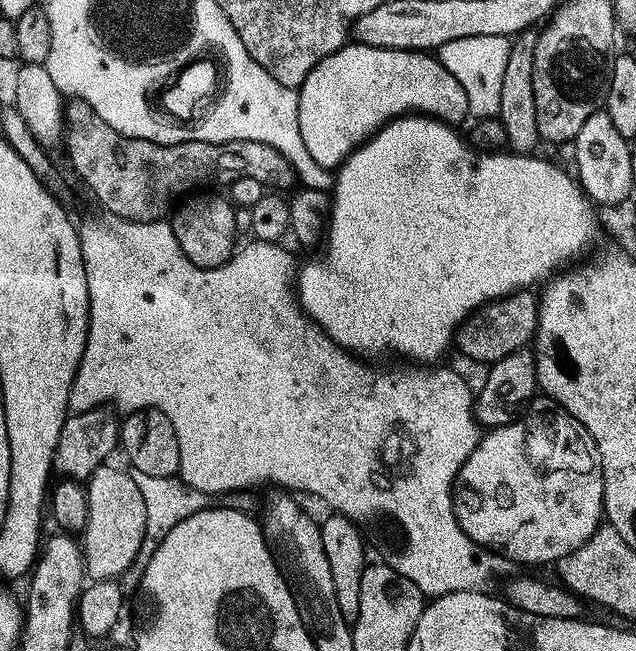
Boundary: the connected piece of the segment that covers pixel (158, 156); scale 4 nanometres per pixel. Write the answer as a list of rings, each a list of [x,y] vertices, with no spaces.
[[[79,98],[67,101],[64,109],[62,142],[64,146],[68,146],[68,160],[72,163],[73,170],[84,179],[85,186],[96,195],[97,202],[108,211],[105,213],[121,220],[150,222],[167,217],[181,197],[197,190],[211,189],[208,188],[211,184],[230,186],[238,178],[249,176],[265,186],[277,184],[280,188],[291,189],[298,180],[290,162],[286,162],[286,158],[282,158],[282,154],[278,154],[278,150],[274,150],[274,146],[268,146],[266,142],[239,140],[215,144],[201,140],[187,140],[181,144],[159,144],[133,136],[122,136],[118,130],[110,126],[110,122],[102,122],[102,118],[98,118],[94,109]]]

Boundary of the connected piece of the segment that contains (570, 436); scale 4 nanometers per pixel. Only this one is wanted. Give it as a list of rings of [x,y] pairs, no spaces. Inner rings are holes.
[[[548,407],[552,408],[544,408],[541,412],[532,412],[529,416],[521,415],[510,424],[485,431],[481,435],[478,446],[470,454],[470,458],[466,458],[466,462],[460,467],[460,473],[457,474],[452,489],[452,509],[458,518],[458,524],[462,526],[462,530],[466,530],[466,534],[471,540],[478,542],[483,548],[488,548],[491,552],[503,556],[513,565],[555,565],[557,560],[570,554],[570,550],[578,550],[578,546],[582,546],[582,542],[586,542],[586,538],[590,538],[590,534],[594,534],[594,530],[600,527],[604,516],[604,471],[600,465],[598,446],[594,442],[594,438],[590,438],[590,430],[586,430],[586,426],[582,426],[582,422],[578,422],[578,418],[571,416],[565,408]]]

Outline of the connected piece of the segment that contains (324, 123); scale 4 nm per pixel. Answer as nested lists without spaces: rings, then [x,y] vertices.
[[[349,42],[318,62],[306,82],[300,85],[298,95],[298,126],[302,130],[302,142],[306,142],[310,158],[329,170],[339,169],[352,151],[398,116],[423,114],[453,126],[460,126],[470,116],[466,90],[462,90],[458,78],[454,78],[454,74],[450,74],[435,55],[424,50],[379,48],[359,42]]]

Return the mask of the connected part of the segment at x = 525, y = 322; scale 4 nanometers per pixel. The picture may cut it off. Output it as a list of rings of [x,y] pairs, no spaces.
[[[517,290],[503,300],[493,300],[476,309],[463,324],[460,325],[454,340],[472,360],[477,360],[483,366],[496,364],[506,354],[514,354],[514,350],[527,348],[533,343],[538,326],[537,297],[528,290]]]

